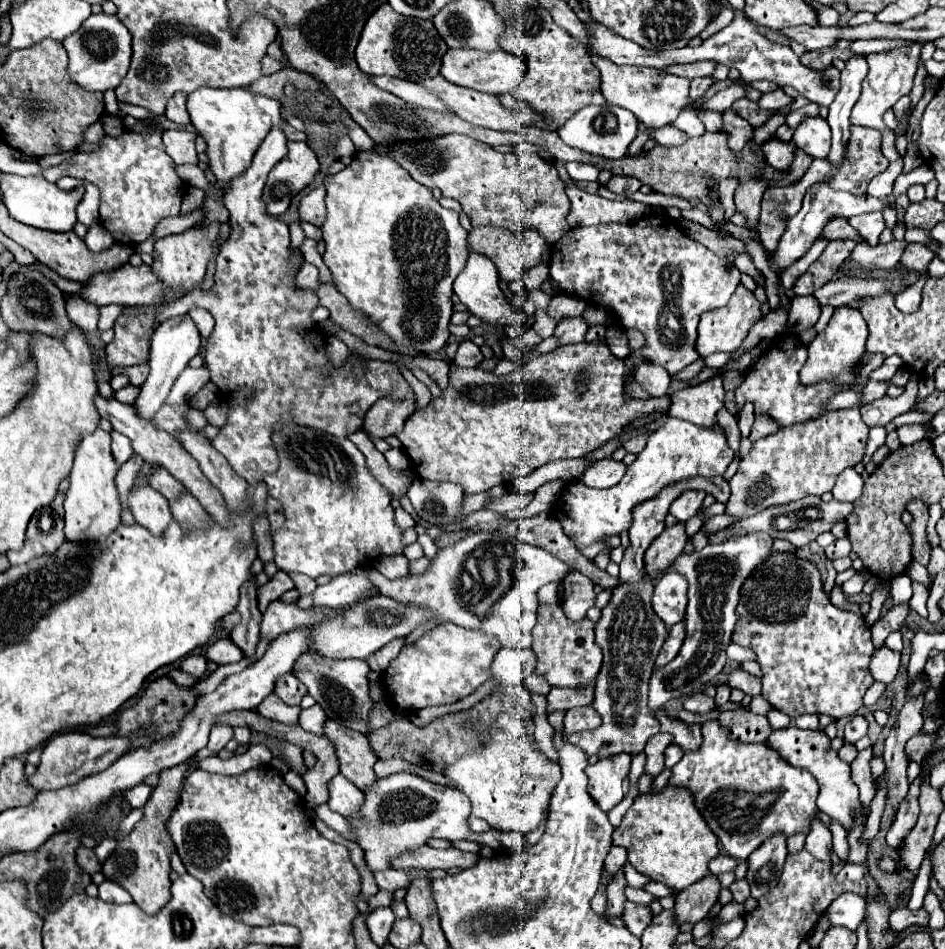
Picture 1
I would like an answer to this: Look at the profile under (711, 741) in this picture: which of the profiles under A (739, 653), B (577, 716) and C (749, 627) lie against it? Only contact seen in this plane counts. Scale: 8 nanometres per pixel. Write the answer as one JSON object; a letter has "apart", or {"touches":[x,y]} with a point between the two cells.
{"A":"apart","B":"apart","C":"apart"}

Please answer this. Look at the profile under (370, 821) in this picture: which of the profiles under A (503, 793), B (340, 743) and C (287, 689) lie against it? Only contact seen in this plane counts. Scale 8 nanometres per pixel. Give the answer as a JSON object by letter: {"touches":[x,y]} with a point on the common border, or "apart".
{"A":{"touches":[466,797]},"B":{"touches":[370,784]},"C":"apart"}

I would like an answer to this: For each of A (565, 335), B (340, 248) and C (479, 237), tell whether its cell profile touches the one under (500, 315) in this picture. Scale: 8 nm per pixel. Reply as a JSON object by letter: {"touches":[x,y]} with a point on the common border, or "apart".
{"A":"apart","B":{"touches":[460,272]},"C":{"touches":[490,261]}}

